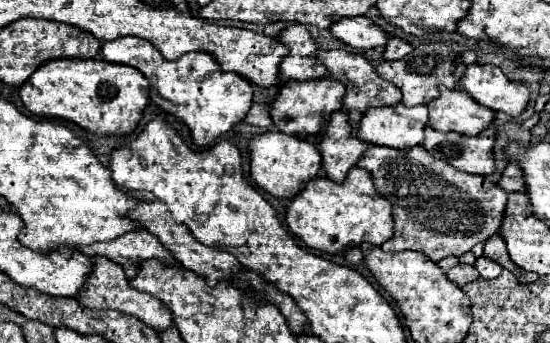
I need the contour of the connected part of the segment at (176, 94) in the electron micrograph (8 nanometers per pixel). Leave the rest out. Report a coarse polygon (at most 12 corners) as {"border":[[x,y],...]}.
{"border":[[148,40],[104,42],[152,102],[210,146],[244,120],[252,86],[214,56],[166,60]]}

